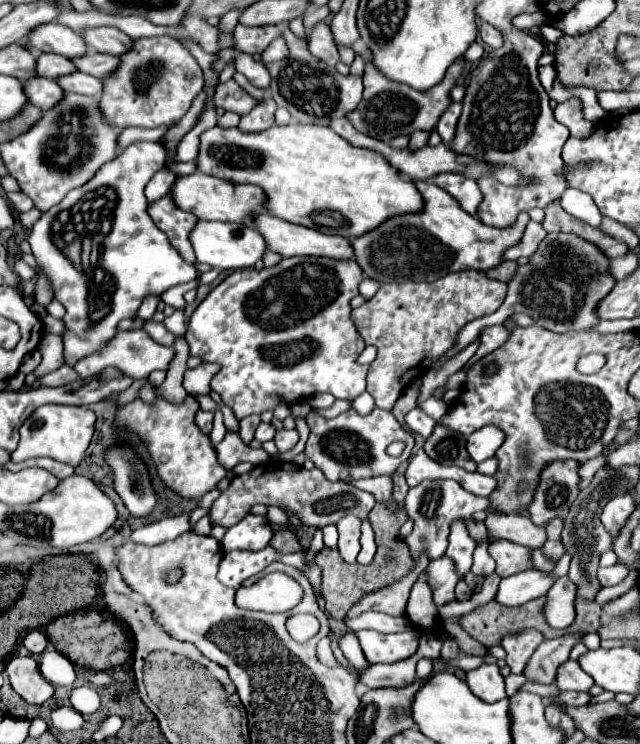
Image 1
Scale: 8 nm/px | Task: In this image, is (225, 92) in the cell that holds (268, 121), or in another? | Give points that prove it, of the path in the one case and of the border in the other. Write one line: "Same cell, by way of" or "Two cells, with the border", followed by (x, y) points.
Two cells, with the border (240, 116), (247, 115), (248, 113), (250, 113), (250, 111), (256, 105), (259, 105), (260, 101)

